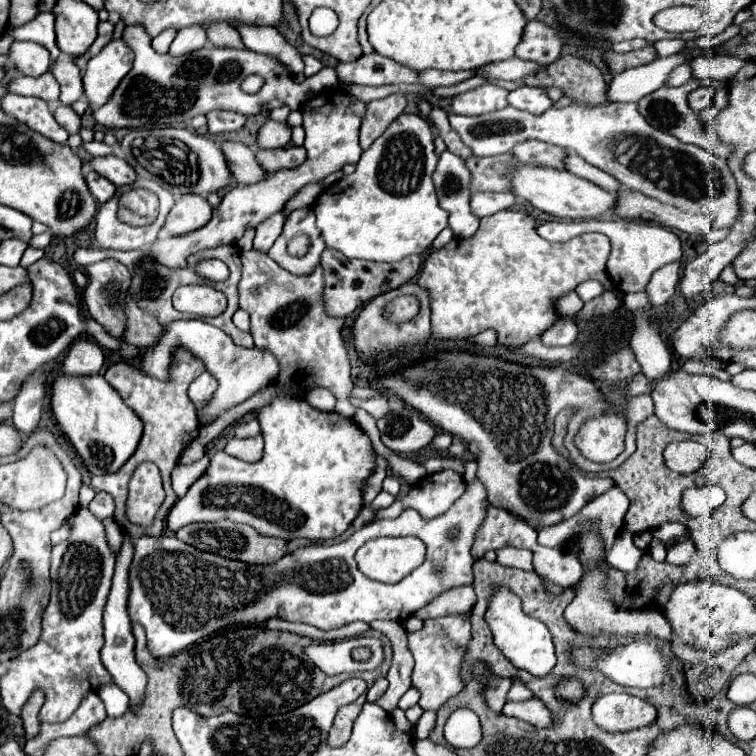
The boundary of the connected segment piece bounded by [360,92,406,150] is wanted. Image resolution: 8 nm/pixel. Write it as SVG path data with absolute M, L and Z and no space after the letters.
M400 92L368 102L360 126L360 146L368 150L370 144L390 126L390 122L404 112L404 108L406 108L406 98Z

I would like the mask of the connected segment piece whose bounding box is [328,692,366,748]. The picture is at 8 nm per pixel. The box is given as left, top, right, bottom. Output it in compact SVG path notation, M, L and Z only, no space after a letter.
M366 692L362 694L356 702L352 702L343 706L337 712L330 734L328 734L328 746L336 748L342 742L346 742L350 738L350 730L352 730L352 722L356 720L356 716L362 710L362 704L366 702Z

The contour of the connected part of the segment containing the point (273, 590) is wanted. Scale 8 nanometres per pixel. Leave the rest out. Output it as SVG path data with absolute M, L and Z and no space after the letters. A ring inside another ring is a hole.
M474 478L442 518L424 520L416 510L408 508L398 518L374 520L354 532L346 542L298 548L270 566L248 566L244 562L208 554L174 536L142 536L132 540L134 558L128 572L128 614L132 622L144 626L146 648L154 658L174 656L228 626L264 624L272 616L290 622L306 622L320 630L334 630L356 620L366 624L374 620L404 622L438 594L474 584L474 558L470 548L476 530L486 518L488 506L490 502L484 484ZM452 528L460 530L454 540L448 538ZM408 534L418 536L426 544L426 560L402 582L374 582L358 570L354 554L364 542L376 536Z

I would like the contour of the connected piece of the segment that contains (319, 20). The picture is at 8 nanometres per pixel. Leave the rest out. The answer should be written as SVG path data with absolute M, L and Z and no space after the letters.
M325 7L316 8L309 18L310 31L317 36L327 36L334 32L339 24L336 13Z

